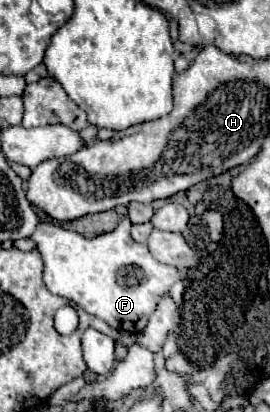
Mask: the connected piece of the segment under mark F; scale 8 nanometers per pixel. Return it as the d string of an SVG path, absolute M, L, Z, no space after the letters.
M125 216L111 233L87 239L75 231L41 221L31 239L43 257L45 285L51 293L71 299L113 329L139 333L147 327L159 297L179 279L179 271L155 261L145 243L131 239L129 229L131 221Z

